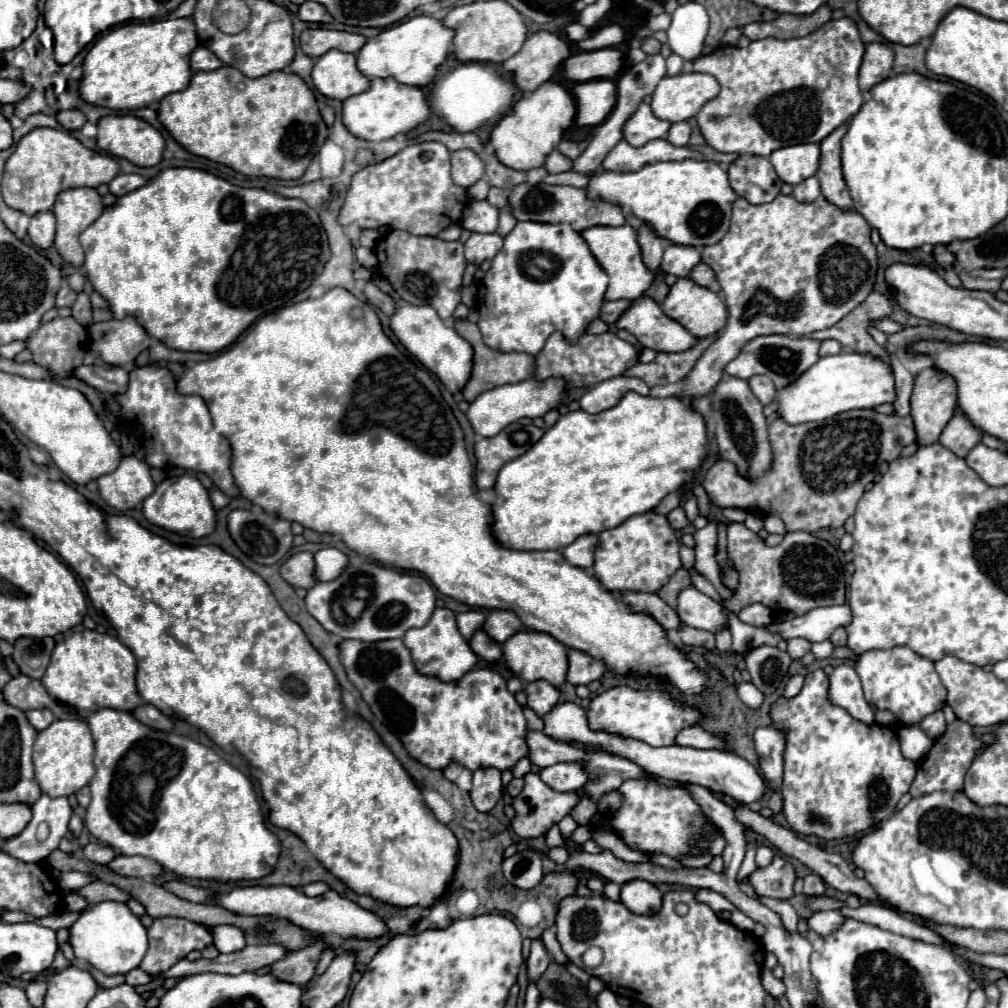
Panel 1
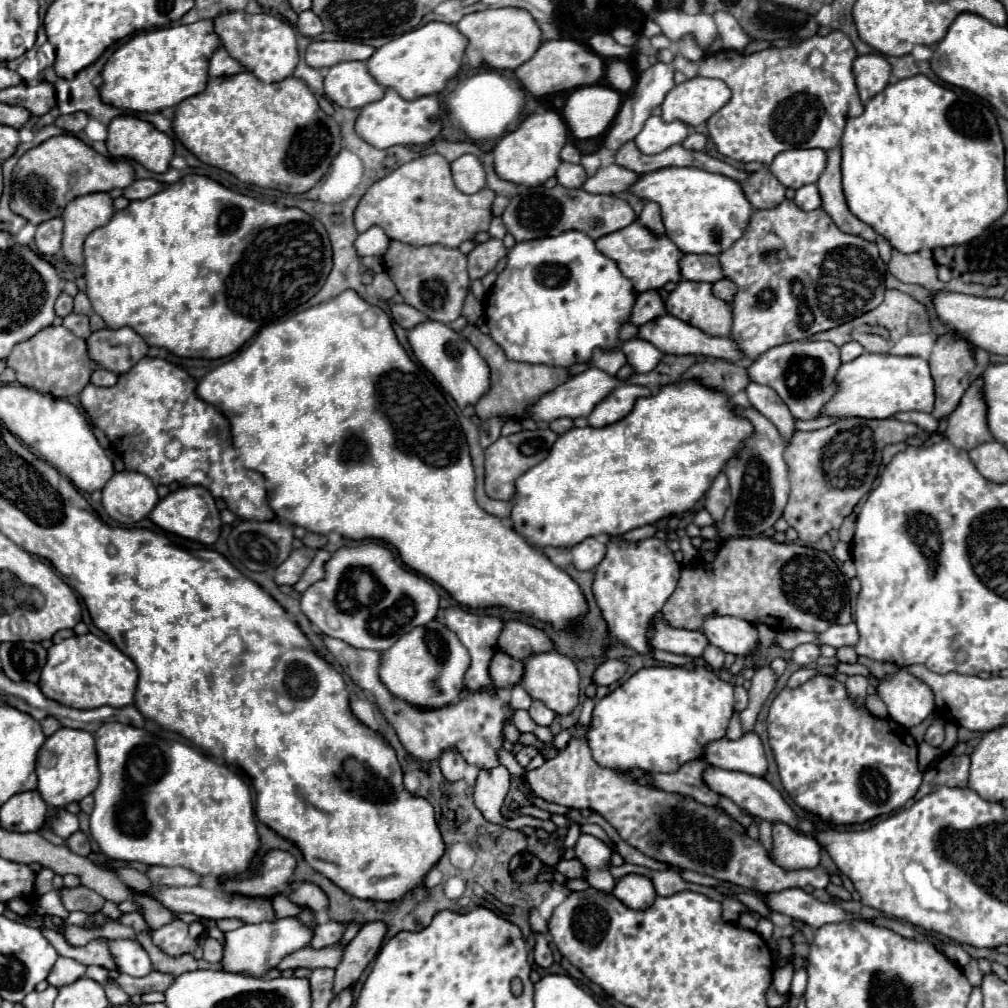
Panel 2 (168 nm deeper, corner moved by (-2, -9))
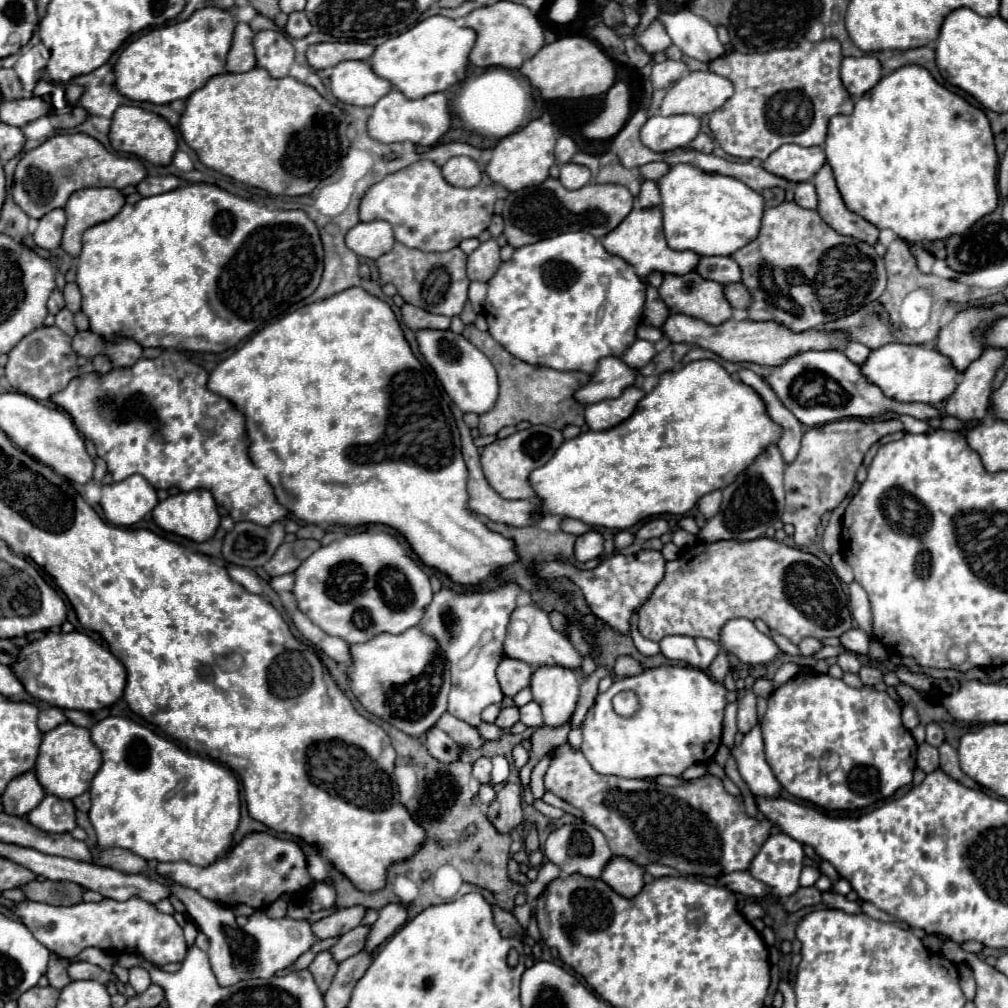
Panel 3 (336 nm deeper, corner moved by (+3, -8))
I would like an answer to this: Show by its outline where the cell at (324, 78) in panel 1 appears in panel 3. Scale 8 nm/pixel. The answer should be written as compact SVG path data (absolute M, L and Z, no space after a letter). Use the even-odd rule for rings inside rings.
M361 60L339 62L333 68L329 80L333 96L343 104L353 104L353 106L369 108L391 90L391 84L379 78L371 70L371 66Z

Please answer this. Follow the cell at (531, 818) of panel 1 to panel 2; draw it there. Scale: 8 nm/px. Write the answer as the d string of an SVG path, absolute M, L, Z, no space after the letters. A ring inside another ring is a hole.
M498 749L498 761L512 773L512 775L516 775L516 777L520 777L522 781L524 781L524 767L520 767L518 765L518 761L514 759L514 755L510 753L510 751L506 751L506 749Z

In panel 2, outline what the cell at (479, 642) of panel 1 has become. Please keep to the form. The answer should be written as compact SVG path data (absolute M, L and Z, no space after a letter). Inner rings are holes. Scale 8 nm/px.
M498 651L490 663L490 677L498 689L512 689L524 677L524 663Z

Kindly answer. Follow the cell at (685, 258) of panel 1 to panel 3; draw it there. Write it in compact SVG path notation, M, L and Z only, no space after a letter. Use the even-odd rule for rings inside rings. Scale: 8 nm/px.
M701 256L695 272L705 278L719 284L731 284L741 280L741 270L737 262L729 256Z

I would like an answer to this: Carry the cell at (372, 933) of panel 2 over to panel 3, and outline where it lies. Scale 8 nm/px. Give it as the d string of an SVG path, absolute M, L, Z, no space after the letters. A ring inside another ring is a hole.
M389 904L383 910L379 910L377 922L369 926L369 934L363 950L367 954L373 954L373 950L377 950L391 934L395 934L395 930L403 926L405 920L407 920L407 912L401 904Z

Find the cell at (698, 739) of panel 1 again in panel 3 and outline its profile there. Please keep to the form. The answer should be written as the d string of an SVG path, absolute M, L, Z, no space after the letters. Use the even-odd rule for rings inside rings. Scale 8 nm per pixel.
M759 724L745 734L739 746L733 746L731 756L735 758L739 774L747 782L753 794L757 796L777 796L779 794L781 786L765 760Z

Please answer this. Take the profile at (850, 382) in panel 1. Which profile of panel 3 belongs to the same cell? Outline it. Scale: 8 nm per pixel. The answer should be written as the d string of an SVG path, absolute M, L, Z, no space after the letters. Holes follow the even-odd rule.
M885 344L873 350L867 362L861 364L861 374L867 382L879 386L887 398L895 402L923 402L937 404L953 394L957 388L957 370L949 364L949 360L939 354L935 348L925 346L909 346L909 344Z

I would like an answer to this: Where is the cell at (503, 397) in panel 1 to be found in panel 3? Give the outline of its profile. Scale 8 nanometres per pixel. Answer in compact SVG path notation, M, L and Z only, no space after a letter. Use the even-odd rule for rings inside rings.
M603 358L591 380L575 392L575 400L589 406L607 398L619 398L621 392L633 384L635 374L637 370L629 368L621 358Z

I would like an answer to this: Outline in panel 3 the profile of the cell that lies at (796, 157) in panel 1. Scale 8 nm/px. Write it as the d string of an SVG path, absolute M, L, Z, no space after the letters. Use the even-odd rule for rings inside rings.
M783 144L765 162L763 168L787 182L807 182L825 164L825 152L821 146L795 146Z

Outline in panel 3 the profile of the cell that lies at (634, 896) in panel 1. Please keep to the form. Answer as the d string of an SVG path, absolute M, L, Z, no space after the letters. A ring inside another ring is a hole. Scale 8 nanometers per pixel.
M615 856L605 866L601 880L607 882L617 894L621 894L625 898L635 898L639 894L639 890L643 890L643 886L645 886L643 870L637 864L623 860L619 856Z

